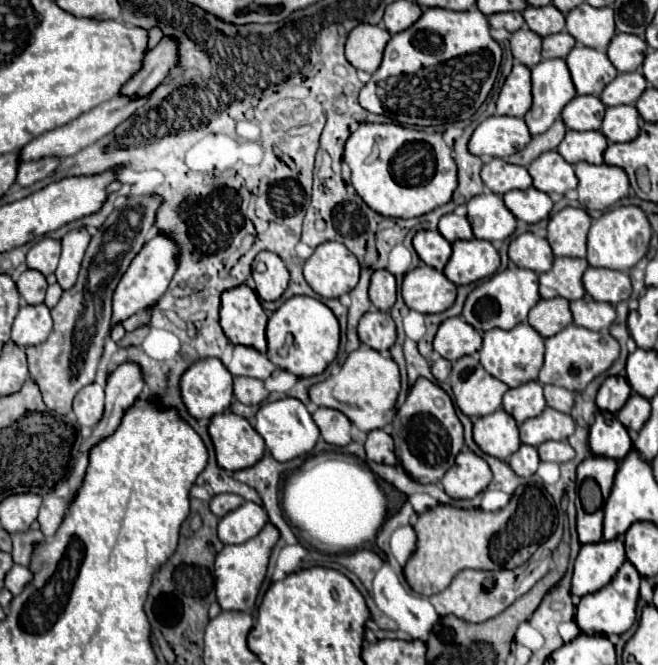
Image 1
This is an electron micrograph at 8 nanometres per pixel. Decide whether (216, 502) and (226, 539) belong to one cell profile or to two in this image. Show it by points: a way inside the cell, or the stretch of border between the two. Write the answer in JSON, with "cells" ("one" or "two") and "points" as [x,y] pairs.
{"cells":"two","points":[[220,518],[241,507],[246,500]]}

